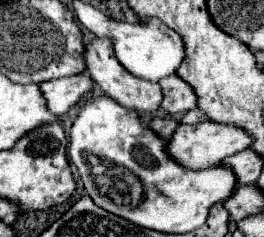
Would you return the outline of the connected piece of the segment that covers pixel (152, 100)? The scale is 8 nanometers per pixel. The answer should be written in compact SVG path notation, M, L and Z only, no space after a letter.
M92 40L88 46L86 46L86 52L84 52L84 60L86 60L86 68L92 76L92 80L102 88L102 92L110 98L114 98L120 106L124 106L126 110L132 110L132 112L138 112L138 116L142 120L154 116L160 108L160 102L162 102L162 90L158 84L154 82L148 82L148 80L142 80L142 78L136 78L132 74L128 74L124 70L124 66L120 66L120 62L116 60L114 56L114 48L112 48L112 42L110 40Z

